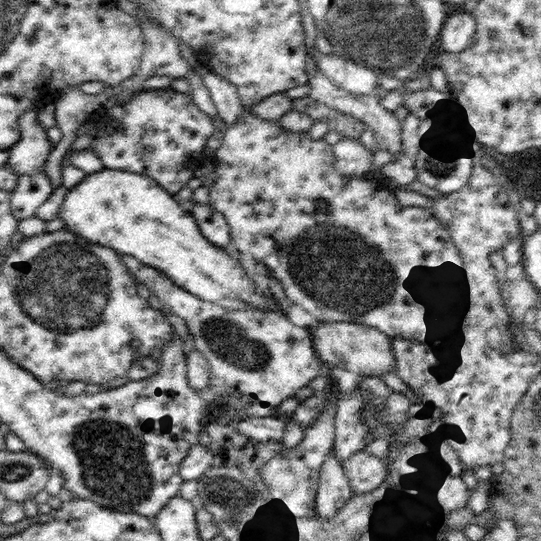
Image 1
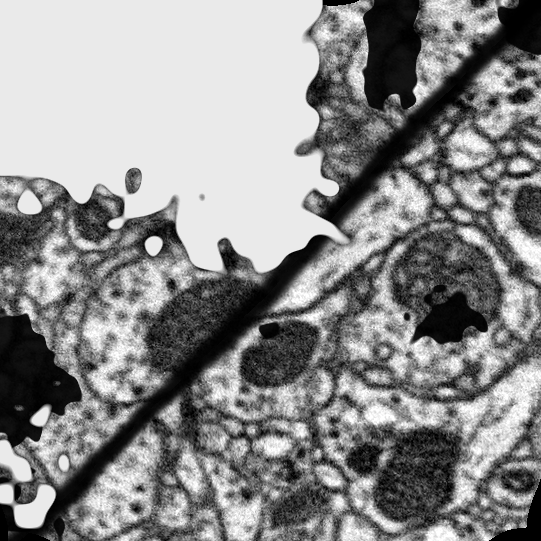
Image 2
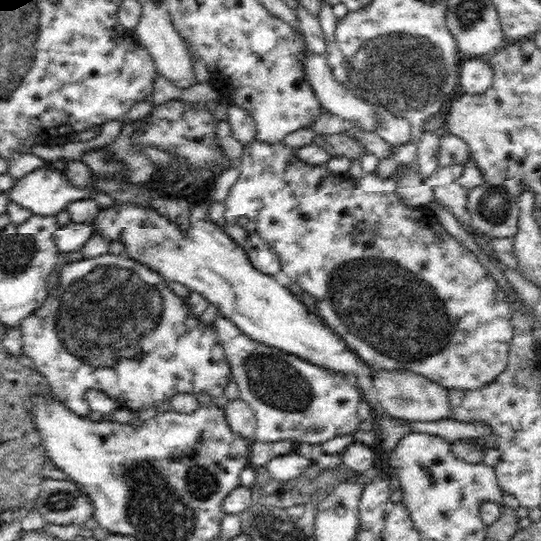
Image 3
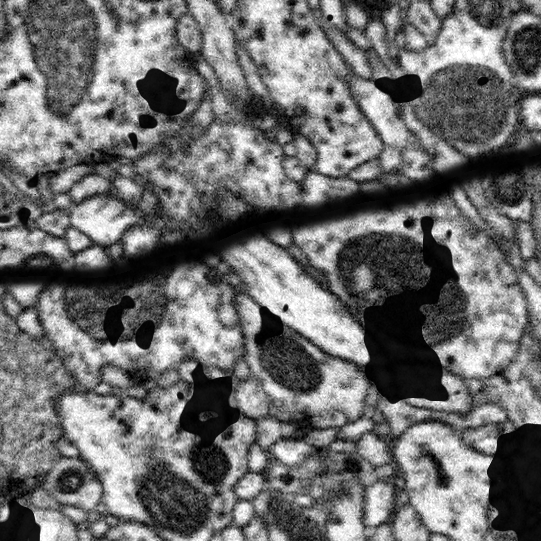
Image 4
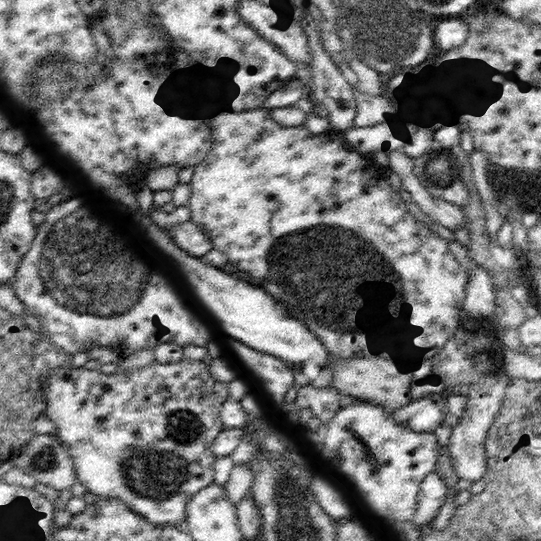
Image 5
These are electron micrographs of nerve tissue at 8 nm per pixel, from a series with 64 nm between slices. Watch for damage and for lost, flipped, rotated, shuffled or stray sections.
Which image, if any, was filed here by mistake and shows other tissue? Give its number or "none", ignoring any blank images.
none

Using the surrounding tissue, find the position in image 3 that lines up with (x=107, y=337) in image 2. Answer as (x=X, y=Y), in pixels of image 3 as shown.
(x=484, y=321)

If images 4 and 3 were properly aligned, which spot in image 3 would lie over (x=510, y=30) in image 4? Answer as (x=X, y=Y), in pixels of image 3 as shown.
(x=446, y=2)

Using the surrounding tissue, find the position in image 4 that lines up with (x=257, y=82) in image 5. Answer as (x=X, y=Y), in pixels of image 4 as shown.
(x=347, y=149)

